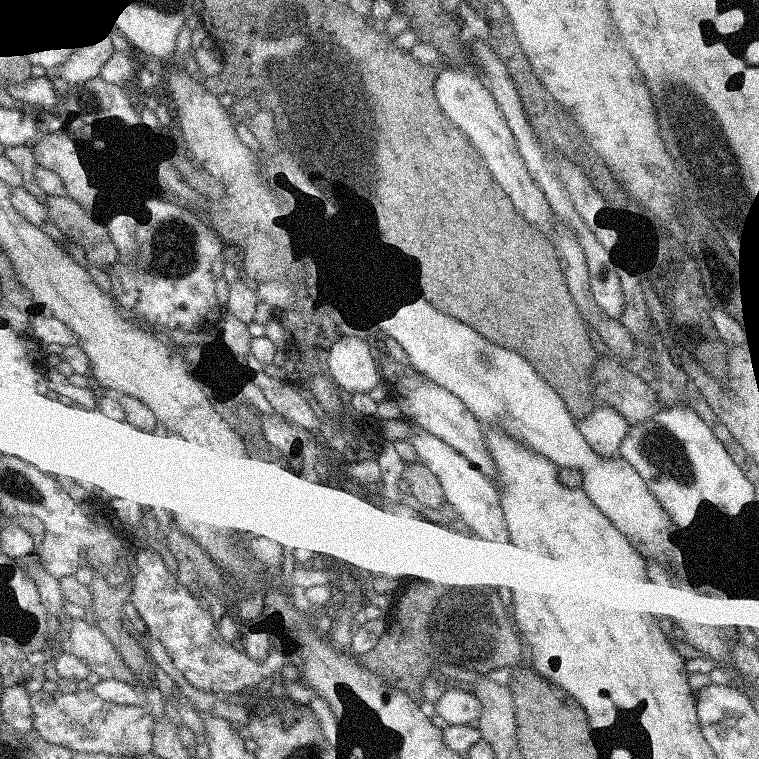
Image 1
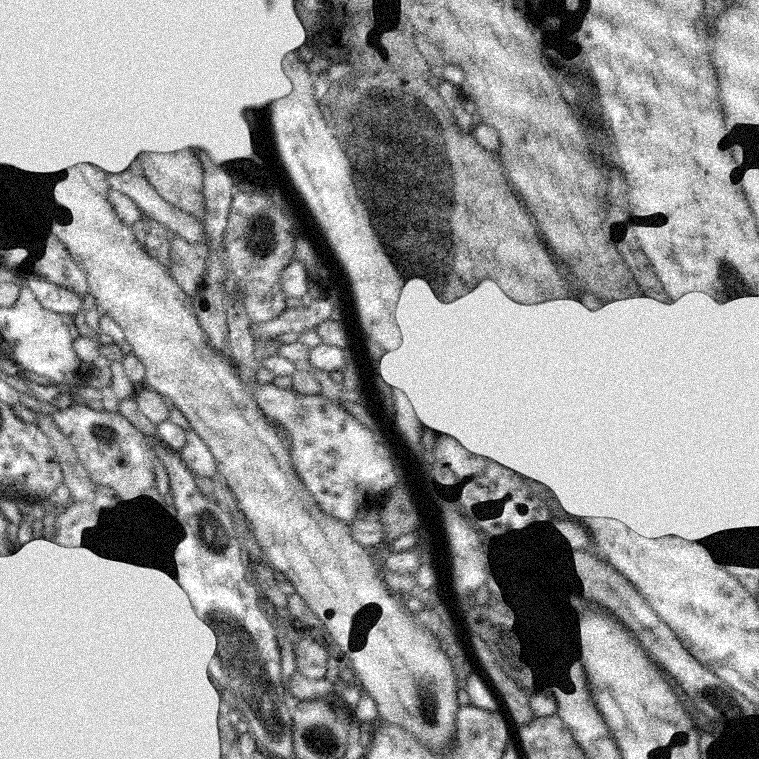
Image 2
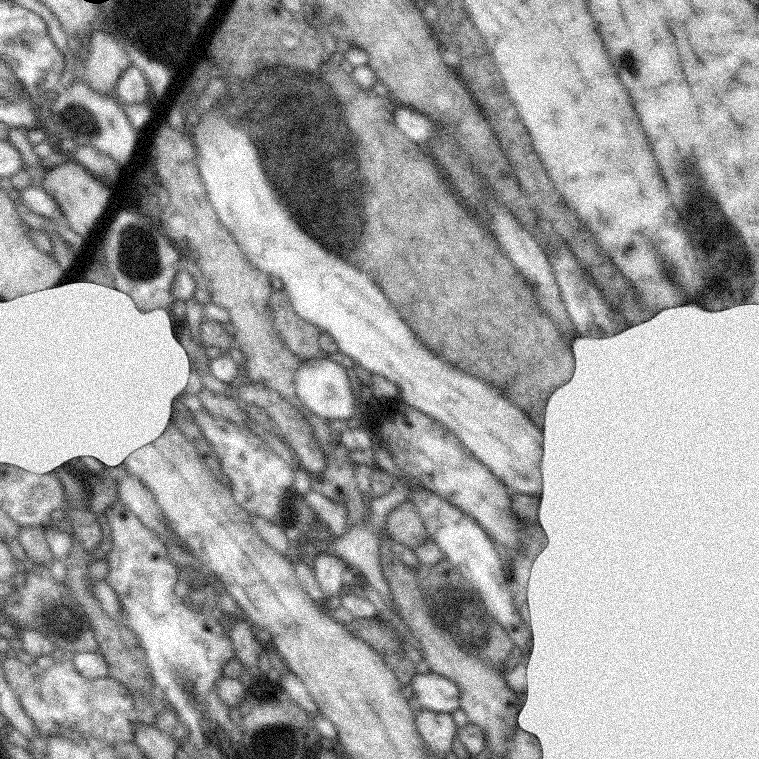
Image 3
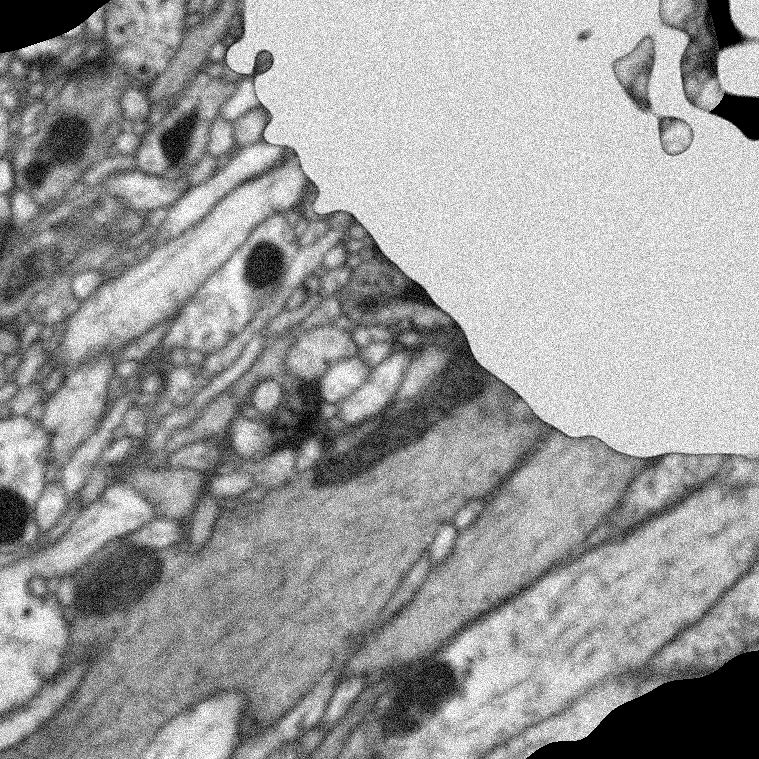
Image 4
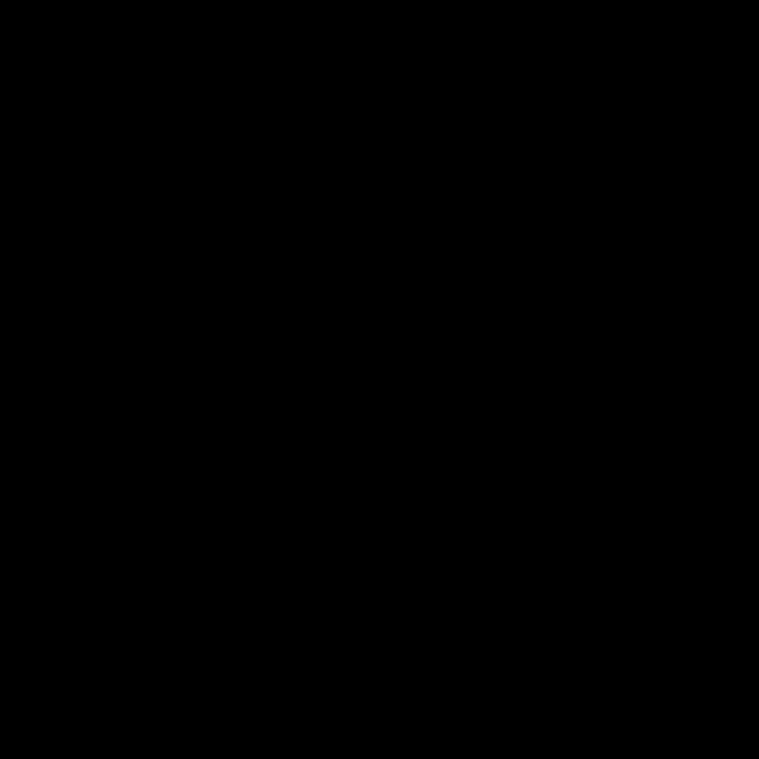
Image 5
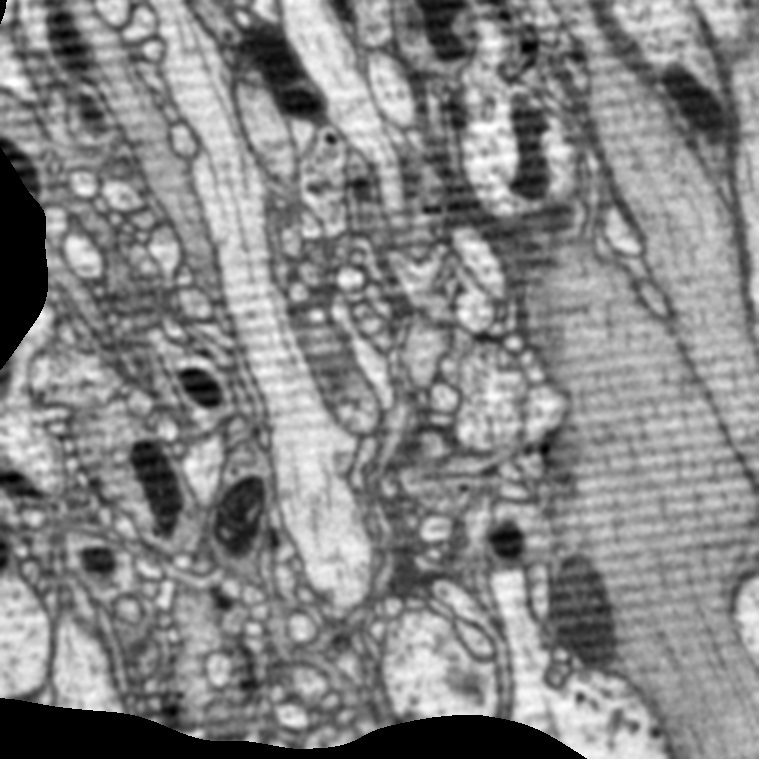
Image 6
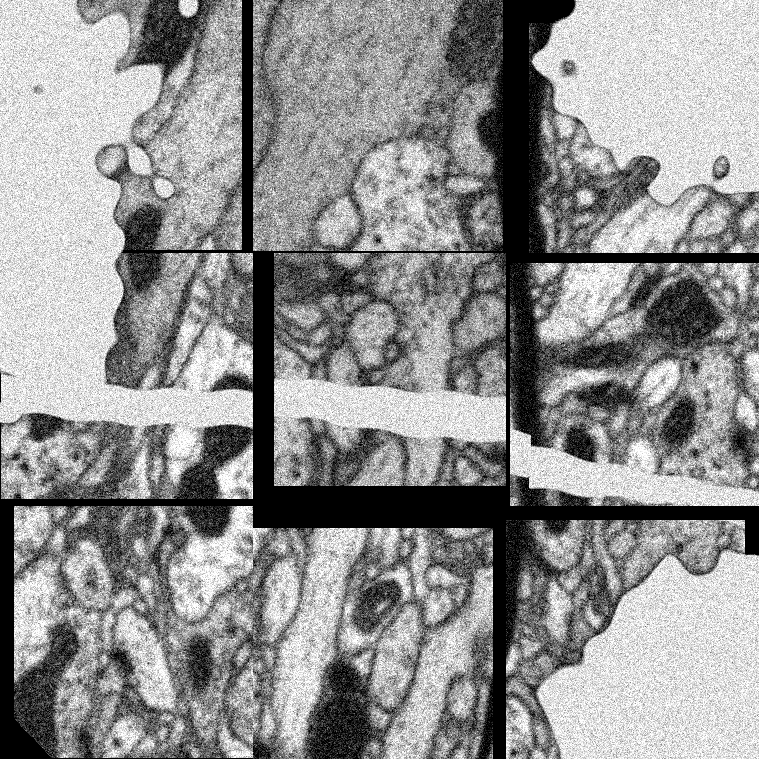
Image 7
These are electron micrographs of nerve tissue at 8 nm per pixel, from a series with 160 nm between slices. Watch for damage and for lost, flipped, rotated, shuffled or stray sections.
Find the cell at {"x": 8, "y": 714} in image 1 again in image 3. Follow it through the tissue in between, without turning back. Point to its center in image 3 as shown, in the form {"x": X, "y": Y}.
{"x": 10, "y": 708}

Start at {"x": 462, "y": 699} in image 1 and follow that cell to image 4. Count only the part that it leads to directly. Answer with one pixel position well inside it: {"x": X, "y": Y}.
{"x": 51, "y": 504}

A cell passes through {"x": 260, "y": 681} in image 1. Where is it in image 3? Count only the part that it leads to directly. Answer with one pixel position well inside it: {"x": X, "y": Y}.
{"x": 183, "y": 649}

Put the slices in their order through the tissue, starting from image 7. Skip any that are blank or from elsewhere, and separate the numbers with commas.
7, 6, 4, 2, 3, 1

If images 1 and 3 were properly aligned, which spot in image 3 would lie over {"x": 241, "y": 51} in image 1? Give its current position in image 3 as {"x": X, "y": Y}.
{"x": 207, "y": 72}

